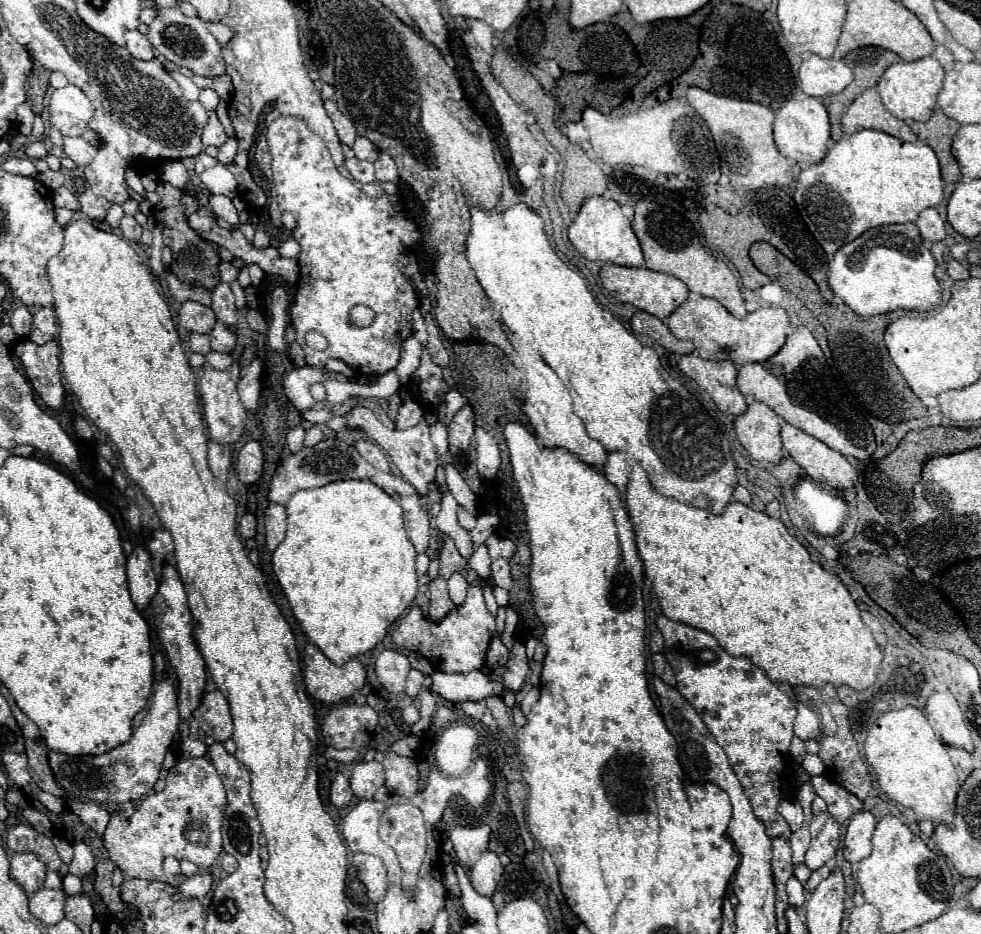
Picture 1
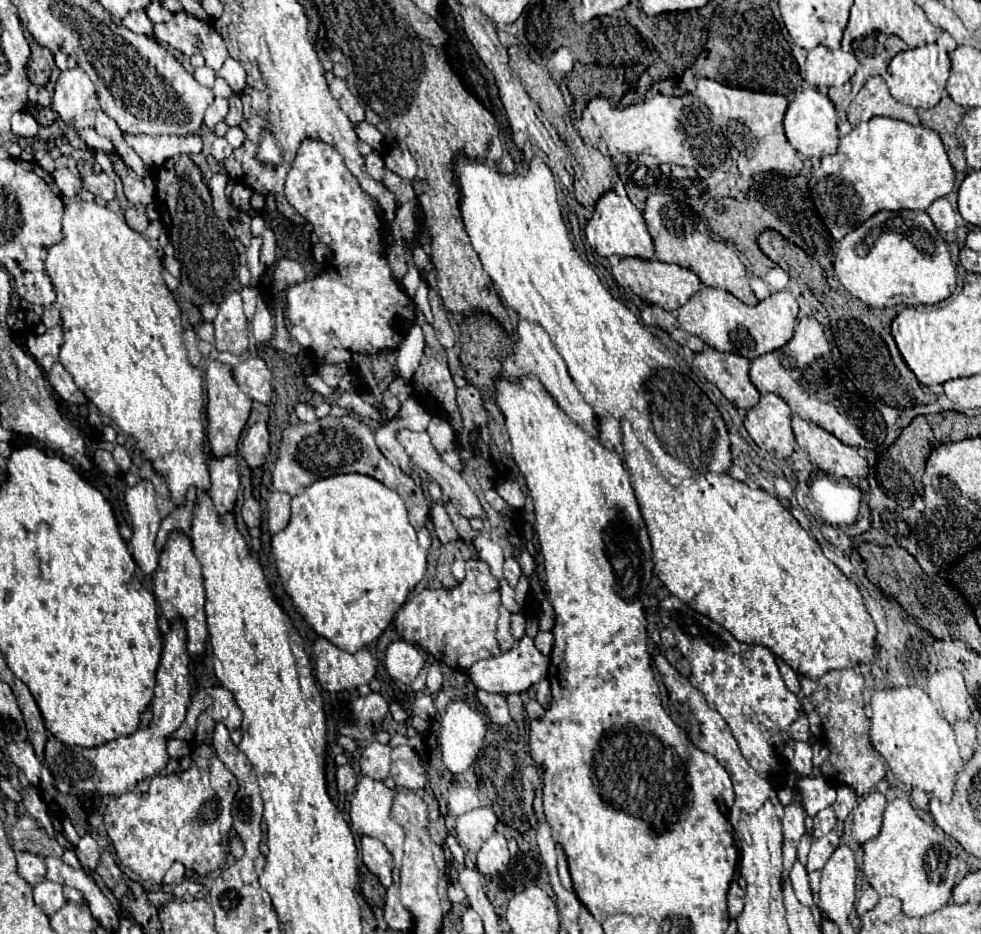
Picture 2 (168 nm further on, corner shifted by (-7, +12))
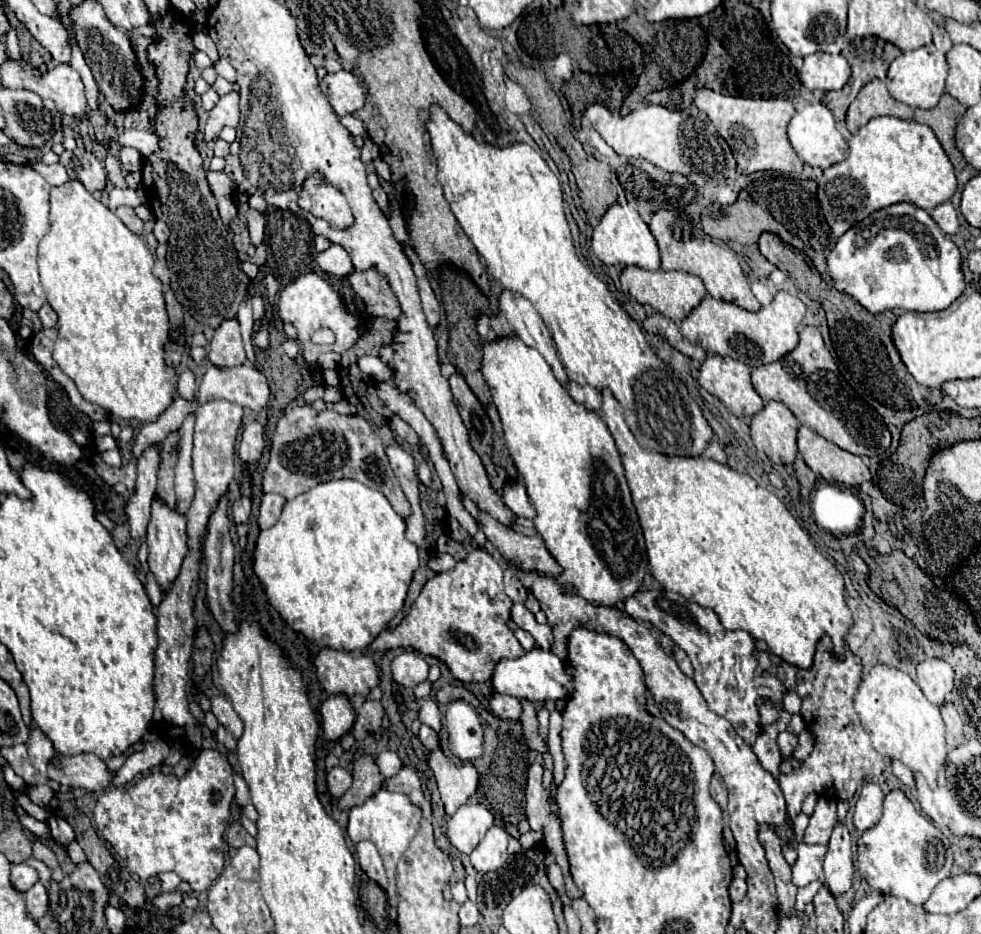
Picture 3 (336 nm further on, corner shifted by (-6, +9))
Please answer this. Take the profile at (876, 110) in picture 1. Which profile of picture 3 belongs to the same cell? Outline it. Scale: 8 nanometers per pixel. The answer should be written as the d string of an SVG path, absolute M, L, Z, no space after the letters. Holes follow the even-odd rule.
M876 78L872 82L868 82L860 90L856 100L850 104L848 114L846 114L846 128L854 134L860 126L864 126L868 120L872 120L876 116L896 116L902 120L912 120L914 110L910 106L894 100L888 94L886 84Z

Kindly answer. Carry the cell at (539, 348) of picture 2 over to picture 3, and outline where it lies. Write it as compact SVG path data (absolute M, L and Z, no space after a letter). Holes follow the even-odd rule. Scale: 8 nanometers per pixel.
M502 290L500 296L498 296L498 314L496 314L496 316L480 314L480 316L476 318L476 330L478 330L478 334L480 334L484 340L496 340L496 338L500 338L500 336L510 336L510 334L520 336L520 340L522 340L524 344L536 348L536 350L544 356L544 360L550 364L554 376L566 386L568 376L566 376L566 372L564 372L562 362L558 360L554 340L552 340L552 336L550 336L546 324L542 322L540 314L534 310L534 306L532 306L522 294L516 294L516 292L512 292L512 290Z

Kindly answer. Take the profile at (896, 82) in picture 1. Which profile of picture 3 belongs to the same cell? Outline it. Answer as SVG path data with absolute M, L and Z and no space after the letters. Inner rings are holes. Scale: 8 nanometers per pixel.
M934 44L902 52L888 68L888 92L892 98L912 106L912 108L934 108L944 92L944 82L948 74L948 64L942 52L936 50Z

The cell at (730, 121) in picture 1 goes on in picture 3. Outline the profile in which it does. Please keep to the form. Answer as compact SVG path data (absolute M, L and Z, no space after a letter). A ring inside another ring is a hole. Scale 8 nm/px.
M702 88L696 92L694 104L700 112L704 112L710 122L716 126L720 136L728 142L738 162L740 174L752 174L758 170L780 170L786 174L800 174L804 162L798 158L794 148L788 142L786 126L794 116L794 104L788 98L774 100L754 100L754 98L738 98L724 96L714 90Z

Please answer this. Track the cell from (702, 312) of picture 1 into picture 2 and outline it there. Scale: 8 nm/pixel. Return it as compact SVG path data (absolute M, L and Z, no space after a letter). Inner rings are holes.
M701 287L685 305L677 309L677 321L683 327L683 331L695 335L697 339L703 339L705 345L717 351L743 355L751 361L763 353L781 349L793 337L797 313L797 299L789 291L773 293L771 297L749 307L723 289Z

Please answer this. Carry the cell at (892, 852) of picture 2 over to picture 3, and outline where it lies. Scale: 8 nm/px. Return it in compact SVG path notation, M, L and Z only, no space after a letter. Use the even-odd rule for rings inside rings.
M892 790L884 798L884 812L876 826L868 828L858 838L858 870L860 876L884 896L906 898L912 904L922 906L936 884L950 876L952 848L950 840L906 798L902 790Z

